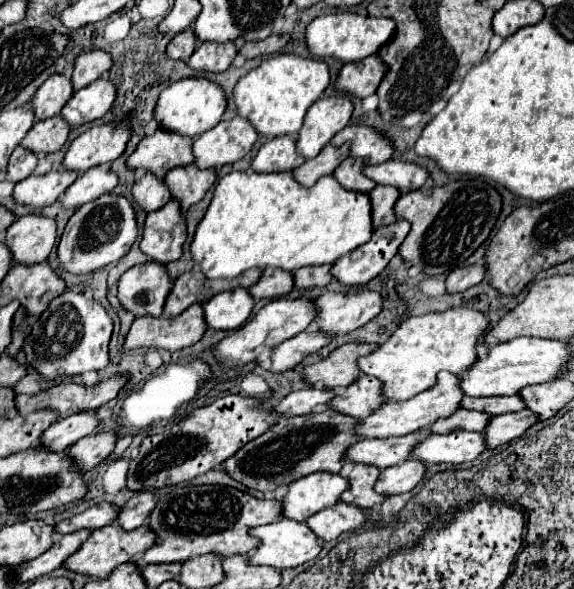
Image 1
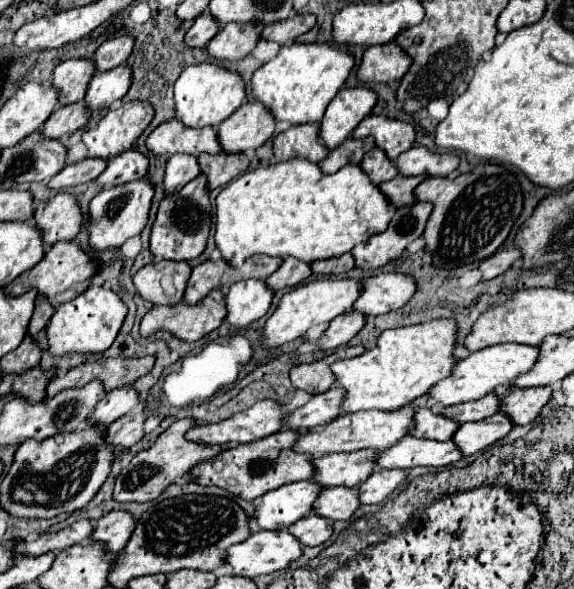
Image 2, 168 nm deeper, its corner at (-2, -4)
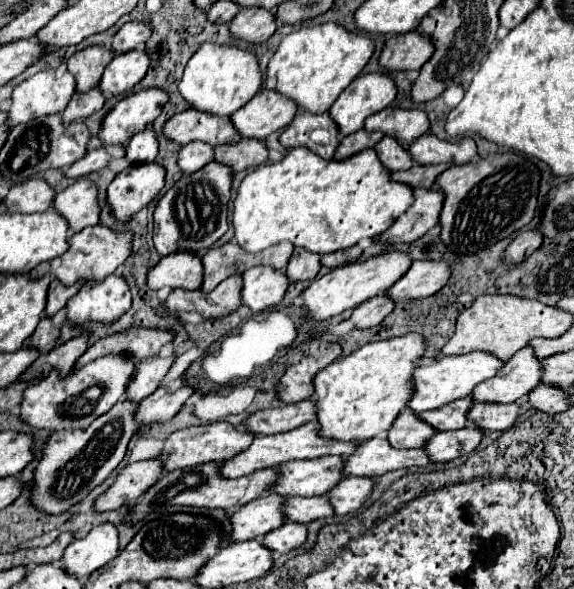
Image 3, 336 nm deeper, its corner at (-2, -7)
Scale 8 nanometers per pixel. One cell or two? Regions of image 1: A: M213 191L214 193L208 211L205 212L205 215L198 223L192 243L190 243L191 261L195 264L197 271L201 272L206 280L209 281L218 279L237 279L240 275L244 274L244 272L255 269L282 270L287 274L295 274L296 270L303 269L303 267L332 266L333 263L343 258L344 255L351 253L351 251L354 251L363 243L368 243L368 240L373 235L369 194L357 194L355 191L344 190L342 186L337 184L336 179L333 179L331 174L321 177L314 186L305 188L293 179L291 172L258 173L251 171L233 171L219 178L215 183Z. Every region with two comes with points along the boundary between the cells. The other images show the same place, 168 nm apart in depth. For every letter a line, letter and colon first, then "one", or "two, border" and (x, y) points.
A: one

